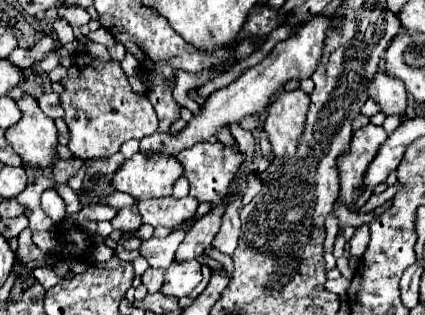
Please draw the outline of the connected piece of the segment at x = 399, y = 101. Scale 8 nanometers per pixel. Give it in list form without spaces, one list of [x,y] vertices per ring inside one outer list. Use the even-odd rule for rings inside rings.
[[[381,71],[369,79],[369,97],[381,105],[385,115],[397,115],[407,109],[405,85]]]

